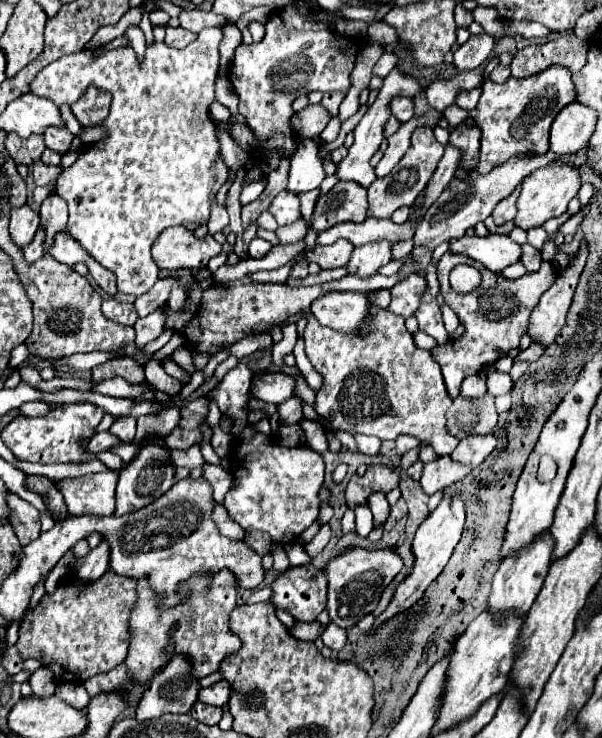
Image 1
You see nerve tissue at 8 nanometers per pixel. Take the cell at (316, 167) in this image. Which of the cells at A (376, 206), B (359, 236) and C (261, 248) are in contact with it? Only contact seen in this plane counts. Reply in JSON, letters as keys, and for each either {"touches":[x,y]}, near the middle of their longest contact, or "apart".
{"A":"apart","B":"apart","C":"apart"}

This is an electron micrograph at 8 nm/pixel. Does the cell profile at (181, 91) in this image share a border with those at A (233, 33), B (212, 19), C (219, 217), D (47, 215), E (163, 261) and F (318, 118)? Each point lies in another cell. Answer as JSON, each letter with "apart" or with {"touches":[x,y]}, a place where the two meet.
{"A":{"touches":[220,47]},"B":{"touches":[210,26]},"C":{"touches":[210,210]},"D":{"touches":[66,208]},"E":{"touches":[155,240]},"F":"apart"}

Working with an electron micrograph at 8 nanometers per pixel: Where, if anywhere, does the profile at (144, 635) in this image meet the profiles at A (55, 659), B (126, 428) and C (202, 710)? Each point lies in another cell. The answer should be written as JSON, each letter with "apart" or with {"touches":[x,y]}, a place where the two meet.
{"A":{"touches":[128,620]},"B":"apart","C":"apart"}

